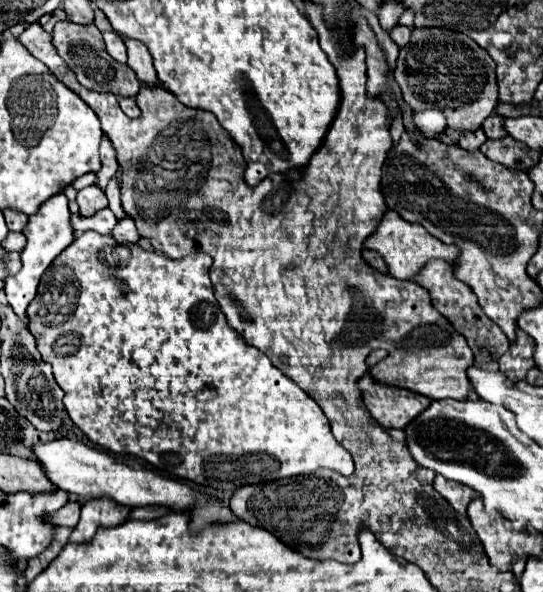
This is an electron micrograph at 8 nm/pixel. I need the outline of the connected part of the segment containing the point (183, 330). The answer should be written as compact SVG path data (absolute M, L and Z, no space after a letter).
M83 232L73 240L69 248L65 248L65 252L61 252L61 256L57 256L57 260L53 260L53 264L49 266L49 272L45 272L45 276L41 278L37 296L27 308L27 316L29 316L29 330L37 340L37 348L41 350L41 356L45 362L53 366L53 376L61 386L61 390L65 392L63 404L69 418L85 436L89 436L91 442L99 444L101 448L113 454L141 458L153 464L155 468L159 468L163 474L191 480L221 496L227 496L227 500L235 492L235 488L261 484L277 478L311 474L317 468L329 468L343 476L349 476L353 472L353 458L333 438L329 420L323 416L319 404L295 382L291 382L279 368L275 368L259 348L253 348L251 344L247 344L227 324L227 318L215 300L213 286L209 280L211 262L213 260L205 254L173 260L157 252L145 252L137 244L129 244L129 242L119 244L113 236L103 236L97 232Z

